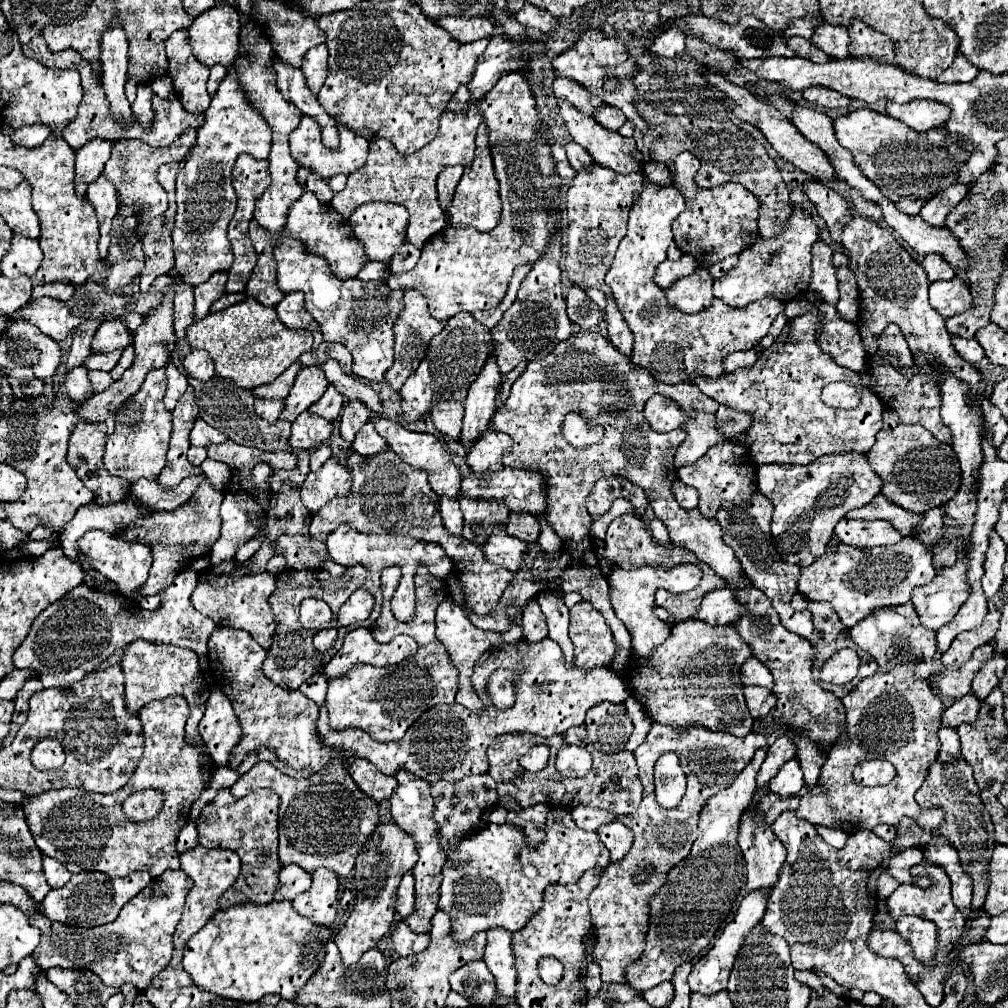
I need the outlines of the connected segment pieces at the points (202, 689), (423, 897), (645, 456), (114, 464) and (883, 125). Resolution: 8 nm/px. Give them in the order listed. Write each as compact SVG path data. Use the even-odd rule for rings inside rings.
M135 640L133 644L129 644L121 660L121 668L125 672L125 702L129 712L139 712L139 708L151 700L161 700L169 696L185 696L187 704L191 706L191 716L185 726L185 740L189 744L203 744L197 732L197 724L203 718L209 692L207 692L207 684L205 684L197 658L199 656L195 652L189 652L187 648L171 646L171 644L155 644L145 640Z
M399 770L395 774L397 788L391 794L391 816L395 824L399 824L407 834L411 834L417 842L419 850L419 862L413 868L415 878L415 910L403 920L413 932L429 932L431 930L431 918L437 912L437 900L439 900L439 884L441 884L441 868L445 864L445 856L441 854L437 832L439 826L433 820L433 798L429 794L429 782L409 774L407 770Z
M577 330L567 340L559 342L555 346L555 350L549 352L549 356L545 356L541 360L531 360L527 364L525 372L511 386L511 394L505 400L505 404L495 410L491 426L499 432L509 434L513 440L513 448L511 448L511 452L507 452L503 456L503 464L513 466L513 468L539 470L545 476L549 476L547 520L561 538L571 538L575 542L581 542L589 534L591 516L587 512L585 498L591 492L593 484L603 476L621 474L645 490L647 500L649 500L655 516L667 526L673 544L679 544L683 548L693 550L697 554L697 558L705 560L721 578L727 580L729 586L747 584L749 578L743 574L743 568L741 568L739 560L735 558L733 550L723 542L721 528L719 528L717 520L707 520L705 516L701 516L699 508L683 510L677 504L677 500L673 500L673 480L677 480L677 468L673 466L673 456L675 456L675 450L679 448L679 444L683 444L683 440L685 440L685 430L677 428L675 432L661 434L649 426L649 422L643 416L643 408L645 408L647 398L653 394L669 396L685 410L717 412L717 402L713 398L705 396L695 384L691 384L691 382L681 382L681 384L659 382L657 378L653 378L653 374L647 368L633 364L631 358L617 352L617 348L613 348L613 344L603 334ZM573 410L581 412L589 422L605 426L605 436L601 438L601 442L591 444L587 448L573 448L565 442L565 438L561 436L561 422L563 422L563 416L567 412L573 412Z
M165 368L151 370L137 394L133 394L117 412L115 432L109 436L105 446L105 468L129 480L131 484L139 478L157 480L165 466L165 454L171 436L171 412L163 404L165 396Z
M857 108L839 116L833 126L837 140L853 154L857 166L879 166L881 194L905 214L919 214L929 198L949 184L955 184L959 164L967 160L967 154L953 144L953 138L945 130L933 128L929 132L915 132L895 118L873 112L871 108Z

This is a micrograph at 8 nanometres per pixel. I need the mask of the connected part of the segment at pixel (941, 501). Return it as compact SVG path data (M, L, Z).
M899 424L887 432L881 430L877 442L867 452L867 460L883 480L881 494L909 512L923 514L935 506L945 506L961 484L961 466L957 464L953 446L935 440L935 436L921 426Z

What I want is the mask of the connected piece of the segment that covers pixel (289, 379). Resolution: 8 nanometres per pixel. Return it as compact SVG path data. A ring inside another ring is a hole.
M295 362L291 364L279 378L275 378L273 382L265 384L265 386L259 386L253 390L255 398L287 398L291 386L293 386L293 380L297 378L297 372L301 370L301 362Z

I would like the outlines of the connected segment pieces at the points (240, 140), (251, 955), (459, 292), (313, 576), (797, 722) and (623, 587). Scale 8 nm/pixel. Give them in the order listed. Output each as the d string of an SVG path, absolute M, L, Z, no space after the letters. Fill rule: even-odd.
M229 66L225 80L221 82L217 94L211 98L209 108L205 110L205 120L201 128L197 130L197 142L189 150L189 156L181 162L181 168L177 172L177 214L175 214L175 228L173 228L173 248L175 248L175 268L173 272L181 276L187 284L201 284L209 280L215 272L223 272L233 262L231 244L227 238L227 226L235 212L235 190L233 190L233 176L231 168L239 154L252 154L257 160L267 159L271 151L271 128L265 122L265 118L253 108L253 104L247 98L247 92L243 92L241 82L237 78L237 70Z
M289 900L269 904L235 904L207 920L205 928L193 934L183 950L183 968L193 982L223 998L257 1002L265 994L281 994L293 1000L295 992L315 974L325 956L331 930L315 926L299 916Z
M519 72L501 76L491 92L481 98L479 110L489 128L495 176L503 202L501 222L491 232L453 228L453 224L447 224L443 232L431 236L425 242L425 248L421 248L421 258L413 270L391 274L387 278L387 286L393 290L417 288L427 298L427 306L437 320L447 320L463 310L475 312L495 308L505 296L513 268L527 264L529 260L535 262L547 246L545 240L549 240L551 232L559 224L555 216L547 214L545 204L547 200L557 200L559 212L557 194L561 178L555 172L547 138L541 134L541 120L537 116L531 84L527 78L523 78ZM536 194L543 194L542 205L539 205L536 197L531 198Z
M355 564L349 566L345 570L343 576L333 578L329 576L325 570L285 570L283 574L277 576L277 588L275 592L269 596L269 606L273 610L275 622L277 622L277 630L273 636L273 644L267 652L267 658L263 662L263 672L269 680L273 680L277 686L283 686L287 690L297 690L297 686L301 686L309 676L313 676L315 672L321 672L321 668L325 666L325 654L317 652L313 648L313 632L307 632L301 624L299 624L299 602L307 596L311 598L321 598L325 600L331 610L333 616L337 616L339 608L343 606L343 602L355 592L355 590L367 590L373 598L375 598L375 608L371 612L371 616L367 618L367 626L371 628L375 618L381 612L381 588L379 588L379 574L377 572L369 572L369 568Z
M747 584L745 588L737 588L737 600L741 600L747 606L747 612L733 626L741 634L741 638L753 648L755 658L761 660L771 670L775 680L773 688L773 694L777 696L775 720L779 724L805 728L807 738L817 742L821 740L827 748L833 746L845 726L845 708L833 692L827 692L817 682L813 682L811 678L813 646L805 638L785 630L779 622L777 612L771 606L771 600L751 584Z
M677 564L673 568L645 566L645 568L635 568L635 570L615 568L607 576L607 582L609 582L609 588L611 588L611 606L617 614L617 618L621 618L621 622L627 626L627 630L631 634L631 648L633 648L635 658L649 658L651 652L659 644L663 644L671 634L669 624L665 624L663 620L659 620L651 612L653 606L655 606L655 592L659 588L668 586L676 593L685 593L695 586L693 580L697 580L697 584L701 580L701 568L697 568L695 564Z

